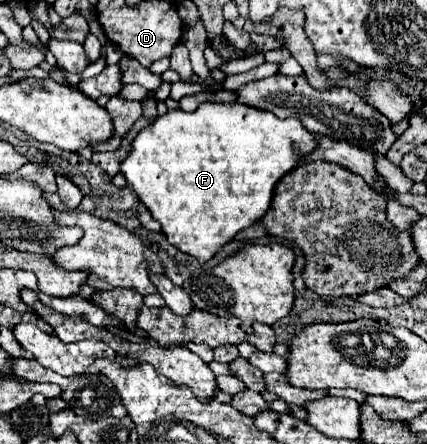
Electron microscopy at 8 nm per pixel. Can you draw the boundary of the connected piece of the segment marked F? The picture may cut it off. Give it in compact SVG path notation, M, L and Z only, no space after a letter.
M204 102L194 112L168 110L142 128L130 144L128 156L120 162L128 186L138 194L140 202L150 210L152 218L162 224L168 242L180 252L194 256L200 262L210 260L238 230L258 222L270 206L274 184L300 164L300 158L316 148L312 134L298 118L280 120L272 112L246 104L212 104Z

